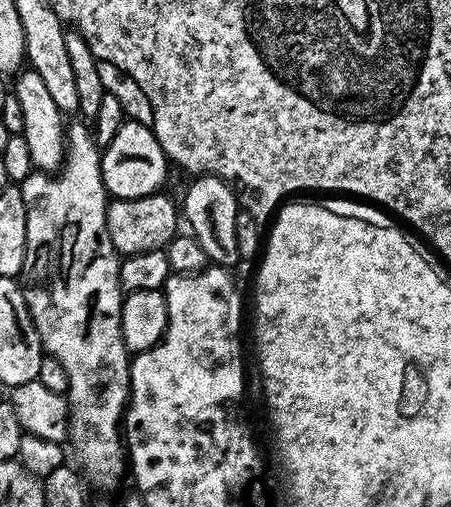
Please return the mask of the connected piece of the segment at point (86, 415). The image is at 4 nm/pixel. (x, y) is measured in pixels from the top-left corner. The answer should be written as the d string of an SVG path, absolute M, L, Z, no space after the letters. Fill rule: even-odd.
M88 123L69 124L67 128L67 143L65 145L65 159L62 160L59 171L56 174L34 170L29 173L28 178L20 181L19 187L23 194L23 202L27 206L27 258L23 262L23 287L27 306L31 310L31 318L39 330L41 347L48 355L54 356L63 366L69 375L68 399L71 401L71 420L75 425L75 436L77 432L77 452L81 455L80 467L86 473L90 472L99 483L105 488L117 488L121 484L121 479L127 476L127 449L123 439L123 421L125 410L129 402L129 366L131 363L131 353L129 347L125 345L123 330L121 329L121 302L123 299L123 289L119 270L121 260L119 254L114 250L111 242L111 234L107 234L107 218L105 217L105 205L107 203L107 193L101 181L101 154L97 147L97 141Z

